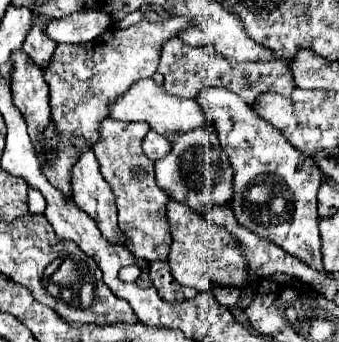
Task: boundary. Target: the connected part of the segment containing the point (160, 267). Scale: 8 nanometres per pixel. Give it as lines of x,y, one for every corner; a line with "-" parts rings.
155,260
155,262
149,264
149,268
151,268
151,272
149,272
151,282
153,282
153,286
157,288
157,292
161,294
163,300
167,300
167,302
183,302
183,300
189,300
189,298
197,296
195,288
177,284
177,280
173,280
173,276
169,272
169,262

